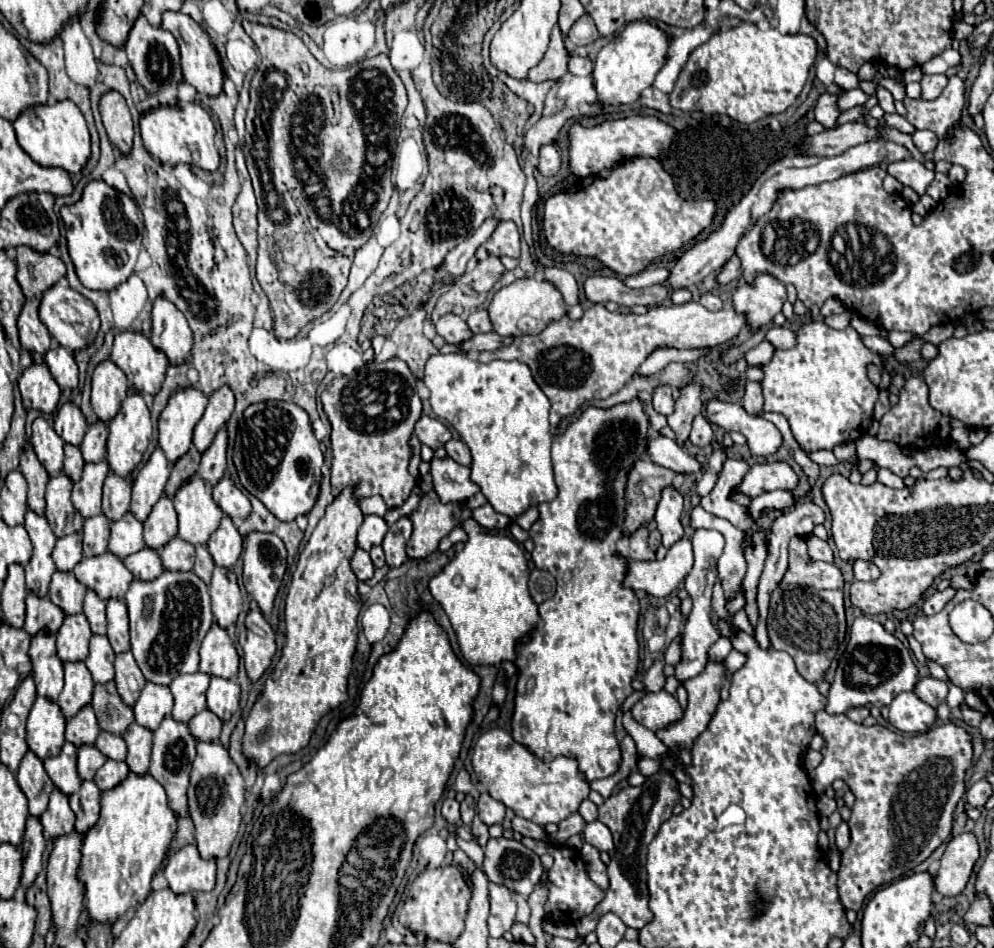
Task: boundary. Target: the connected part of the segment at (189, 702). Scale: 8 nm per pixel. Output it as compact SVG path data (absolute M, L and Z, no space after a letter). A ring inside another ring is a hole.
M195 672L177 676L173 684L169 686L175 698L175 706L171 716L179 722L189 722L197 712L201 712L205 704L205 692L209 688L209 674Z

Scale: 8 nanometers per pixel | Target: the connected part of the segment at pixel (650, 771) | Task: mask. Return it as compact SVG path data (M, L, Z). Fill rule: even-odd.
M641 757L637 763L637 770L643 775L653 775L659 771L659 763L654 759Z

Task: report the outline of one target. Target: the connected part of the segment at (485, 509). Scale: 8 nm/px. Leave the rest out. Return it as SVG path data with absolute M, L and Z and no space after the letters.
M485 504L485 506L481 506L481 508L475 508L471 516L473 516L483 528L487 528L487 530L497 530L497 528L503 530L503 528L511 522L509 516L503 516L503 514L499 514L499 512L495 512L491 504Z

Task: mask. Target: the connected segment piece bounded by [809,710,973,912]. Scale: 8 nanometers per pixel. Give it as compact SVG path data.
M825 710L817 712L817 732L823 736L825 746L821 750L823 762L809 772L813 790L819 794L833 780L843 778L855 794L853 812L847 820L851 828L851 844L847 850L843 850L841 868L837 872L837 886L843 906L857 912L873 890L909 874L917 864L929 858L929 854L939 848L951 834L953 812L957 802L965 794L965 772L971 766L973 758L971 734L963 726L957 726L953 722L933 726L923 734L903 734L879 724L855 724L845 714L831 716Z

